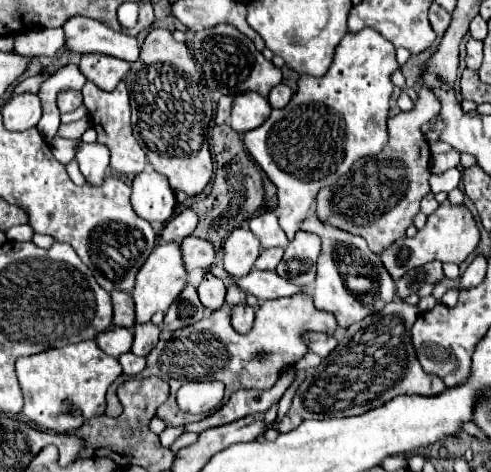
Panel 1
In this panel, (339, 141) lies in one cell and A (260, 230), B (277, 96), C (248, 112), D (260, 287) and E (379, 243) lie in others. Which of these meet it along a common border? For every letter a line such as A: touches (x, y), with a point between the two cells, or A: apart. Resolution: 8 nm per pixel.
A: touches (281, 227)
B: touches (286, 104)
C: touches (260, 124)
D: apart
E: touches (353, 163)

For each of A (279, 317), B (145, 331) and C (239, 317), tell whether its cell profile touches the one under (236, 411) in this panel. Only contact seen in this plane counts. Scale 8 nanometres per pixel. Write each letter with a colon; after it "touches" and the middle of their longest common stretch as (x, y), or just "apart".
A: touches (262, 389)
B: apart
C: apart

